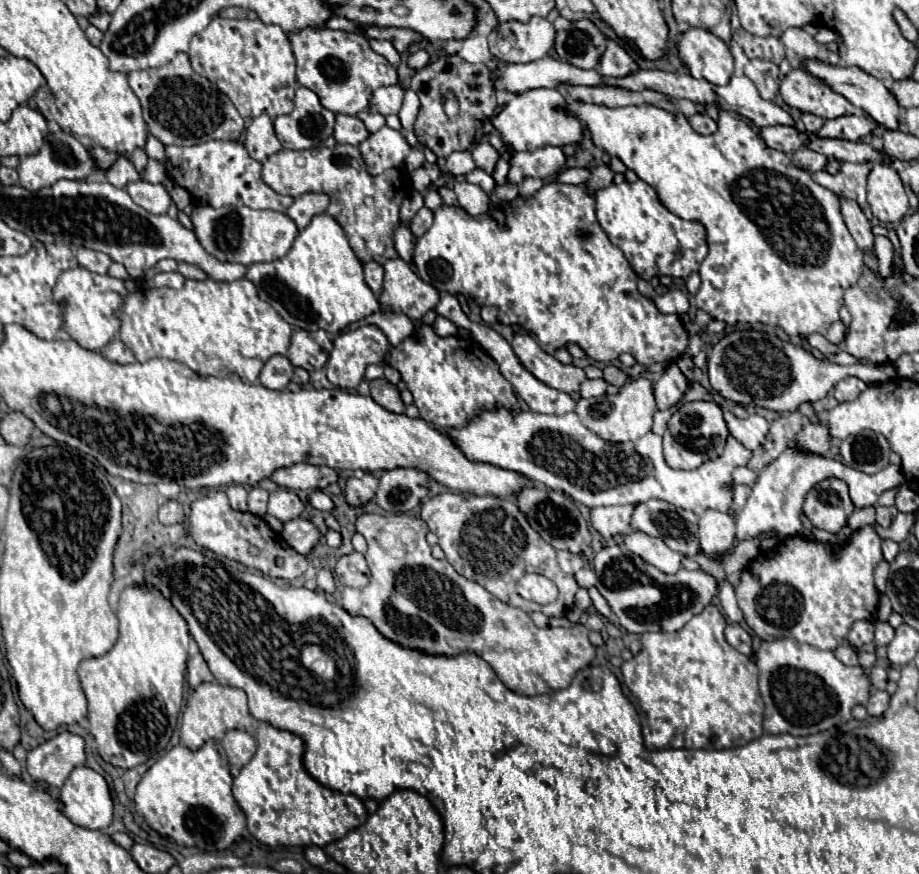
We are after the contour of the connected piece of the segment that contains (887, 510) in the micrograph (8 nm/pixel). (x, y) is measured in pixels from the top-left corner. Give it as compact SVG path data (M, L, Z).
M877 507L877 523L887 529L893 523L893 519L895 519L897 513L899 511L895 507Z

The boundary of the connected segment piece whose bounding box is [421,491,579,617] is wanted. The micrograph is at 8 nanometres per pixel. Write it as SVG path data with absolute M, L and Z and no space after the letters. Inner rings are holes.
M449 491L423 501L421 519L439 537L439 545L455 571L479 583L503 603L519 607L527 613L541 611L547 617L561 617L573 607L575 593L579 589L575 577L561 571L557 565L557 551L527 523L513 499ZM525 573L539 573L551 579L559 587L559 599L549 605L519 599L519 595L515 595L515 583Z

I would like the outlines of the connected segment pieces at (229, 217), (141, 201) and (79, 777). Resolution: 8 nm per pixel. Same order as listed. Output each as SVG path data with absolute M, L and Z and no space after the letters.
M197 205L189 217L193 221L195 235L207 253L217 257L219 261L231 261L241 265L281 259L291 249L291 243L297 235L295 223L279 211L257 211L237 205L219 209L211 205Z
M139 179L139 183L127 183L127 193L131 199L151 213L167 213L171 197L161 183L149 183Z
M75 767L59 791L63 815L85 829L107 829L113 821L112 789L89 767Z

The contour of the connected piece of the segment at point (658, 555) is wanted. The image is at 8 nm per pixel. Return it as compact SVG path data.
M641 531L629 533L625 537L625 547L663 573L675 573L681 569L681 559L683 559L681 553L669 549L661 539L649 537Z

